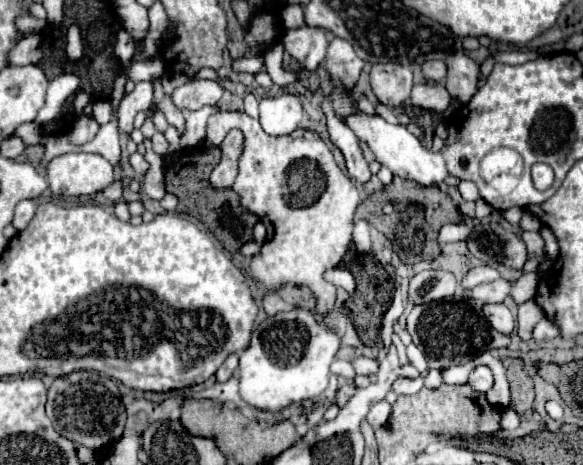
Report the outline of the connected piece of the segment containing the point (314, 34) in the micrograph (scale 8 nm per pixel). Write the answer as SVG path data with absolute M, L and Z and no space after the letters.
M302 26L296 30L288 30L282 38L284 50L292 54L306 70L316 70L318 64L326 56L326 36L322 28Z

